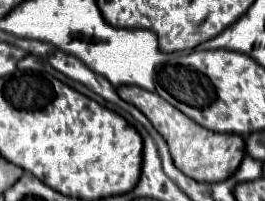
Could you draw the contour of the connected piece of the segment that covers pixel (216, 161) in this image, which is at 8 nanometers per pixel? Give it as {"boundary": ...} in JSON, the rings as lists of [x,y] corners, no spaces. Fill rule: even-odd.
{"boundary":[[[120,86],[118,96],[122,100],[134,104],[140,112],[146,114],[146,118],[154,124],[154,128],[166,138],[170,154],[174,158],[174,164],[186,176],[200,180],[200,182],[220,182],[224,178],[230,178],[238,170],[238,166],[242,164],[242,160],[246,156],[246,142],[242,136],[212,132],[212,130],[192,122],[186,114],[178,112],[172,104],[168,104],[158,94],[142,90],[138,86]]]}

